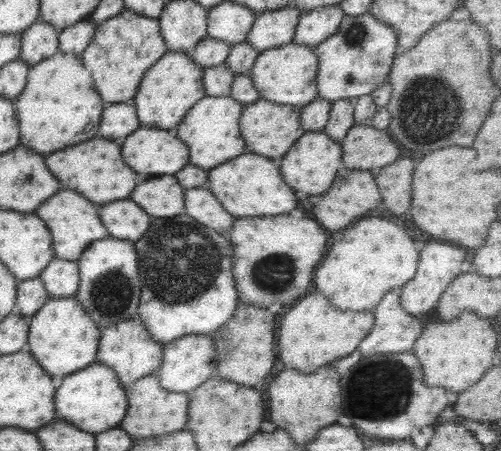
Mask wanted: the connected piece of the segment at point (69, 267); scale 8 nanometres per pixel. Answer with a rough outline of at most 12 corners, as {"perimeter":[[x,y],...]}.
{"perimeter":[[52,259],[38,276],[52,299],[74,297],[77,261]]}

